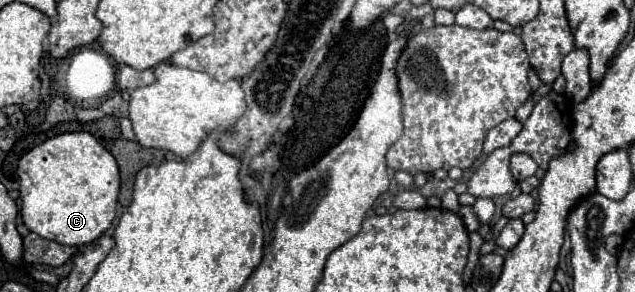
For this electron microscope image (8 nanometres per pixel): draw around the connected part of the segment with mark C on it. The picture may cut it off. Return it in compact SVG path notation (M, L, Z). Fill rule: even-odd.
M85 131L63 133L47 139L45 143L27 151L19 165L19 191L21 191L21 217L29 231L39 237L63 243L63 245L87 245L107 231L115 219L117 195L119 195L119 167L115 157L91 135Z

